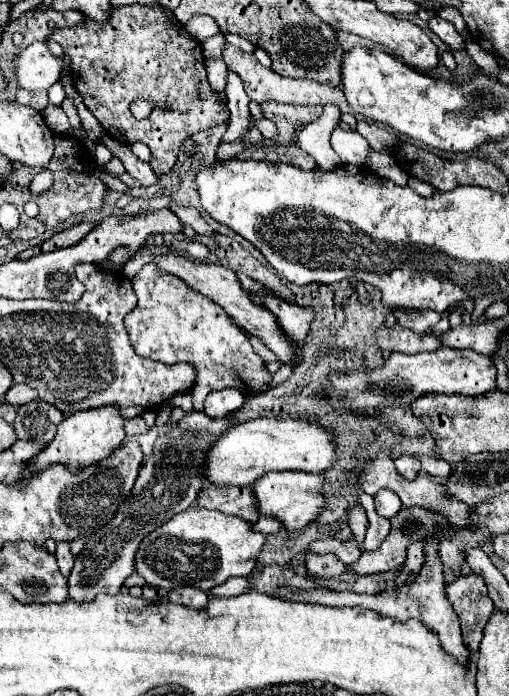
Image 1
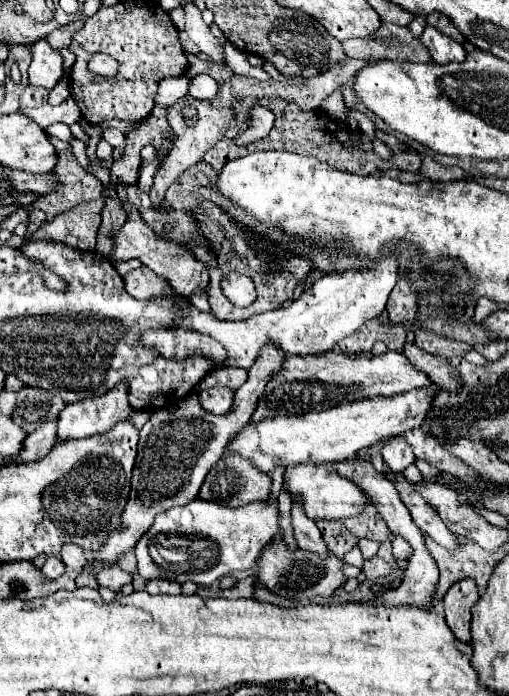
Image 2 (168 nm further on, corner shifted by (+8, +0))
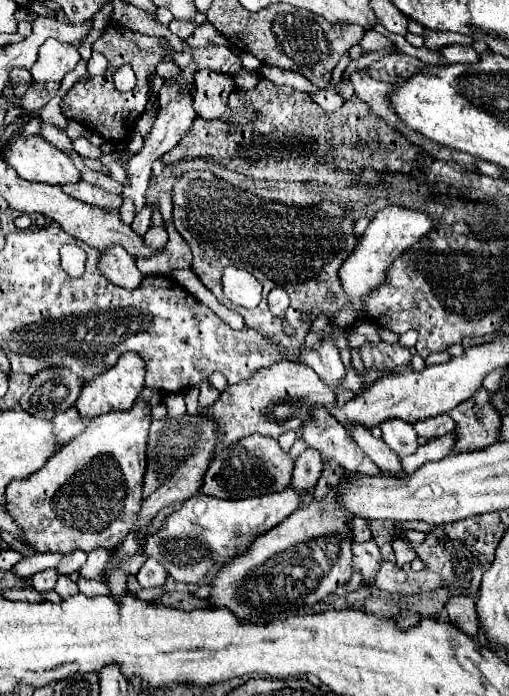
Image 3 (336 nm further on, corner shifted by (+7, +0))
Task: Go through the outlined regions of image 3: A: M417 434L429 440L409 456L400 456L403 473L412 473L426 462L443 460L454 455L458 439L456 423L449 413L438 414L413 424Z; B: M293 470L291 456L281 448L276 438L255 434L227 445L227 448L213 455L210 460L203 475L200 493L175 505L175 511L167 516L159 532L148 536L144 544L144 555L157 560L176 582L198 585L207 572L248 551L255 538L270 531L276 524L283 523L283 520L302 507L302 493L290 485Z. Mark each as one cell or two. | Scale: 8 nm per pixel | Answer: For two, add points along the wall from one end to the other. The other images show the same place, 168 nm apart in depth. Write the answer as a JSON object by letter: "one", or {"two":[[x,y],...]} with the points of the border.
{"A":{"two":[[456,432],[449,432],[429,440]]},"B":{"two":[[290,486],[280,491],[239,499],[220,498],[200,492]]}}

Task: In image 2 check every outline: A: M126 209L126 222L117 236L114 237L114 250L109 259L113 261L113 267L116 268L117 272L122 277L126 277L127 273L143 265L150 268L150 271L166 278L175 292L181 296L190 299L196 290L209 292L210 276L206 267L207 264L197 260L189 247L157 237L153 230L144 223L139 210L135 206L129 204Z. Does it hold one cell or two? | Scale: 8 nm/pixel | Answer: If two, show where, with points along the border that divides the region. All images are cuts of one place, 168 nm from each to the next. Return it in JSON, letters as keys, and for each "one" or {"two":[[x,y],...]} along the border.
{"A":{"two":[[113,263],[118,260],[136,258],[141,264]]}}

